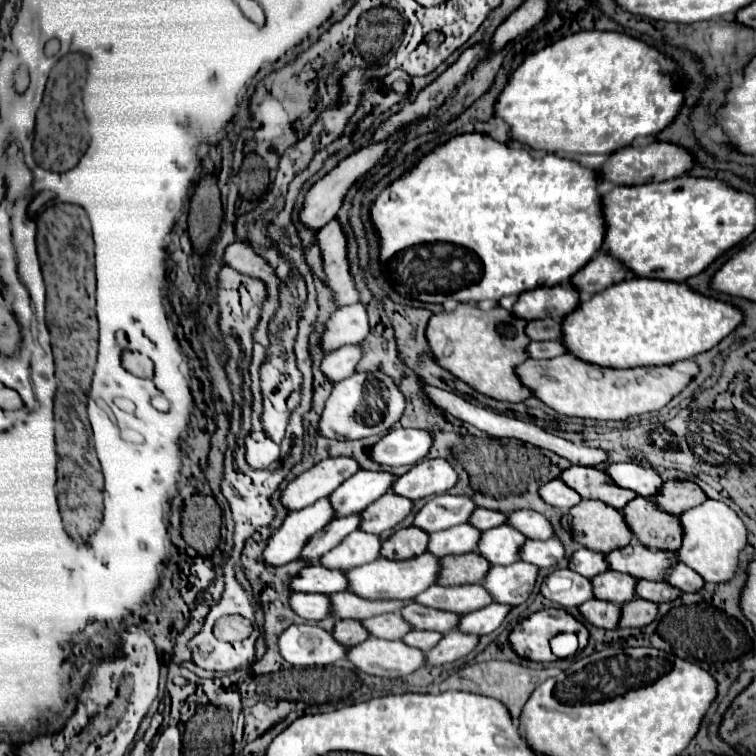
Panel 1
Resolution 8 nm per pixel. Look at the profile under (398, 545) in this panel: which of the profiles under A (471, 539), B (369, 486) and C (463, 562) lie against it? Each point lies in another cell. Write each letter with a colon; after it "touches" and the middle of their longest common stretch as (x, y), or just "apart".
A: touches (428, 542)
B: apart
C: apart

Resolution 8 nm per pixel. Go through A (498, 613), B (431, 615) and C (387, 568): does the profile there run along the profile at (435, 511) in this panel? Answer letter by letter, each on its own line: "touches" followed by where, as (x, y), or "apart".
A: apart
B: apart
C: apart

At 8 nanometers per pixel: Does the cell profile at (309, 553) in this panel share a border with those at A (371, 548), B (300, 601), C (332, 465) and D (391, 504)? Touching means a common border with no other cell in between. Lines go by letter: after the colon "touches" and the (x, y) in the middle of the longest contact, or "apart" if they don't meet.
A: touches (337, 544)
B: apart
C: apart
D: touches (360, 520)

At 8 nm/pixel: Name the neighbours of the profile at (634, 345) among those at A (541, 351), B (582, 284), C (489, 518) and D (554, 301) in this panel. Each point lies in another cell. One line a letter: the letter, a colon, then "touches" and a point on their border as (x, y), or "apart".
A: touches (566, 346)
B: touches (608, 287)
C: apart
D: touches (575, 309)

